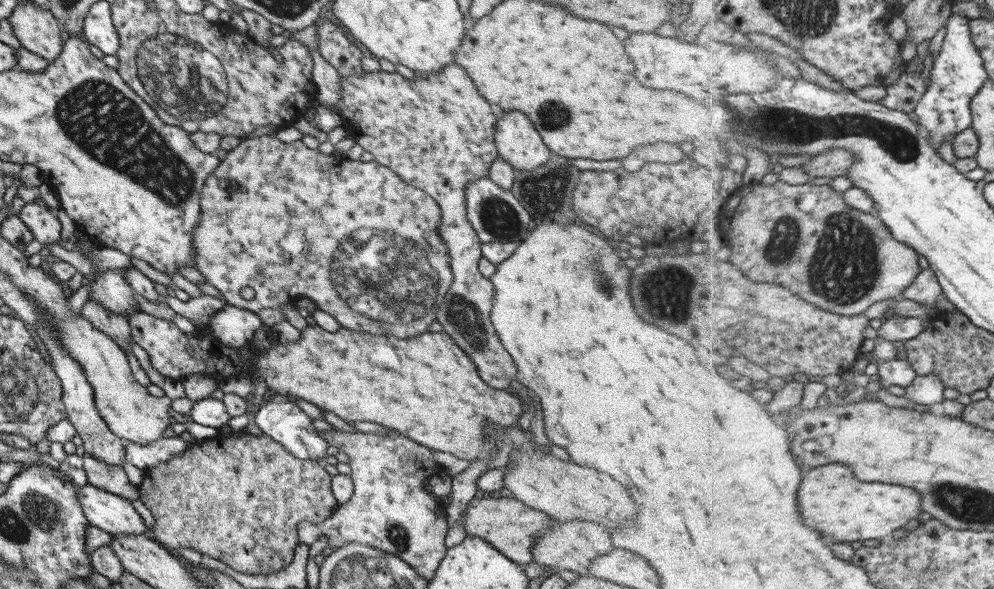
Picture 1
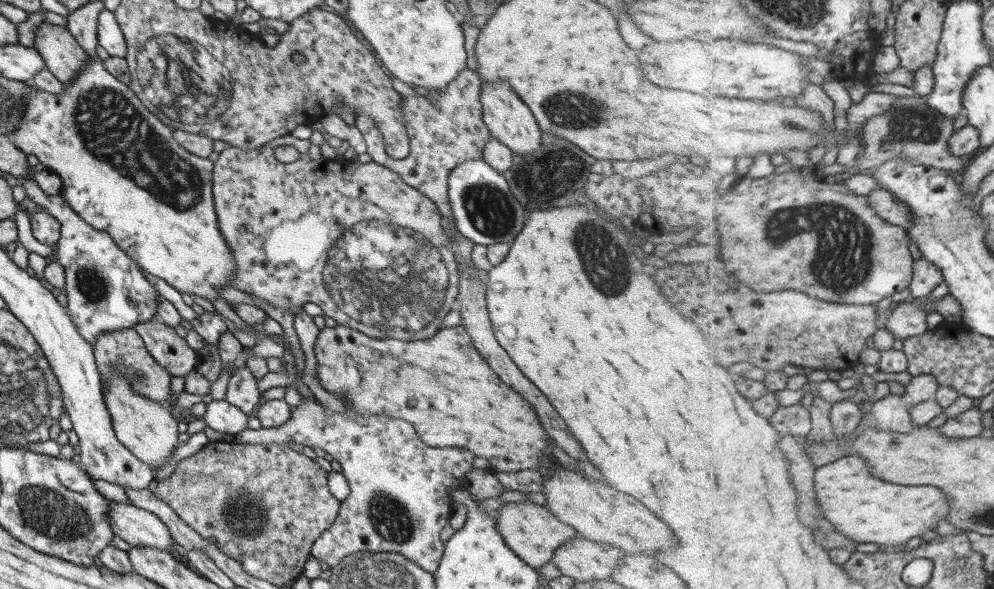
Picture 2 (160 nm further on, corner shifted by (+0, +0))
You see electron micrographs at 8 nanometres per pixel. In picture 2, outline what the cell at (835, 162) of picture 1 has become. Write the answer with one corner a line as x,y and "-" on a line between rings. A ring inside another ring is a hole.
927,97
899,98
899,102
895,102
895,106
891,110
865,121
862,136
866,148
863,158
857,160
857,168
875,170
890,160
907,158
913,164
924,164
933,168
955,170
955,172
961,173
967,168
965,161
950,152
950,139
955,132
953,120
939,114
935,108
931,108

